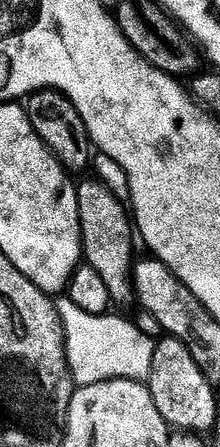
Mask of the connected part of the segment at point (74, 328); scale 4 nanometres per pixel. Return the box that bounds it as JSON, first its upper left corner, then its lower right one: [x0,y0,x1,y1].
[54,294,157,387]

